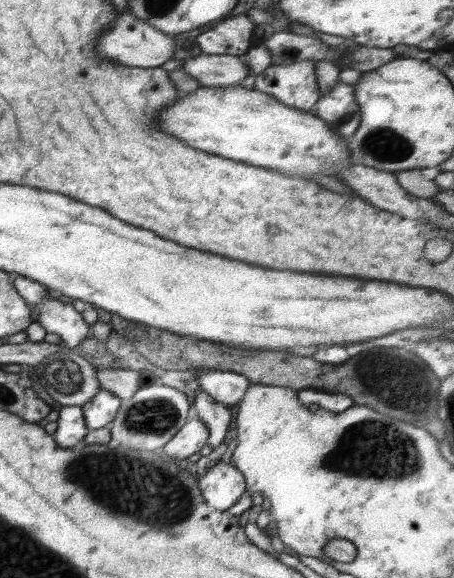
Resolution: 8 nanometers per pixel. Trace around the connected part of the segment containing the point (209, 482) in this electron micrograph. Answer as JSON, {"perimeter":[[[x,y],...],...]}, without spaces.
{"perimeter":[[[218,461],[199,480],[204,501],[214,510],[228,511],[247,492],[243,473],[235,465]]]}

